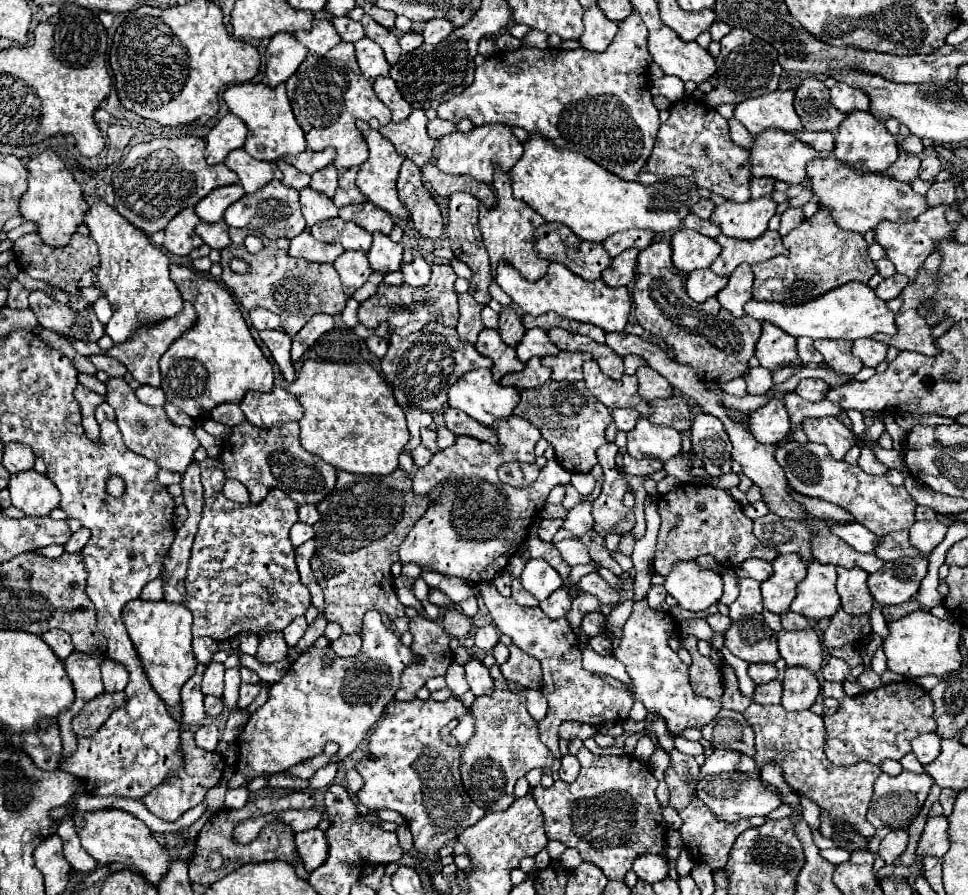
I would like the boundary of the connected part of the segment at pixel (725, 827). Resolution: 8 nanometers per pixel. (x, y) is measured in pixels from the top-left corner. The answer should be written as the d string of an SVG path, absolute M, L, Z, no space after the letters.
M692 795L690 803L688 803L684 809L678 809L678 815L680 815L680 819L682 819L682 825L680 825L678 833L680 833L680 839L682 839L682 843L686 845L688 853L692 855L694 863L706 863L706 865L710 865L712 869L722 869L722 867L726 865L728 853L730 853L736 837L738 837L742 831L746 831L746 829L750 829L750 827L760 827L760 825L766 823L766 817L748 817L748 819L734 821L734 823L724 823L724 821L716 819L716 817L710 813L710 809L708 809L696 795Z

